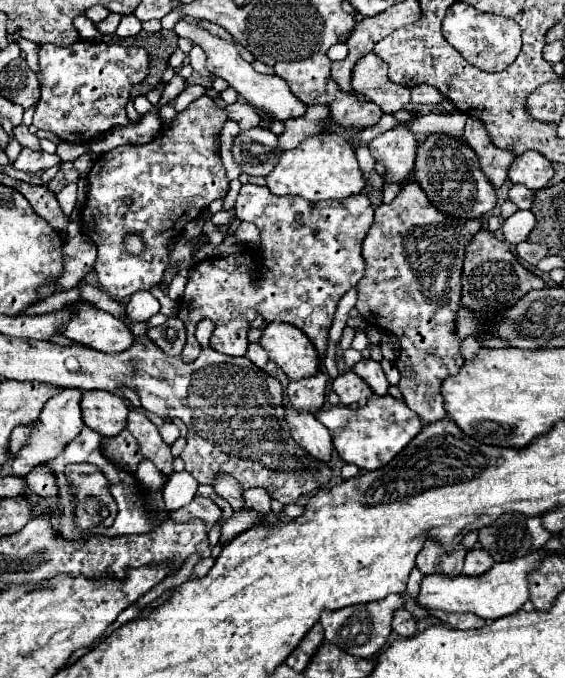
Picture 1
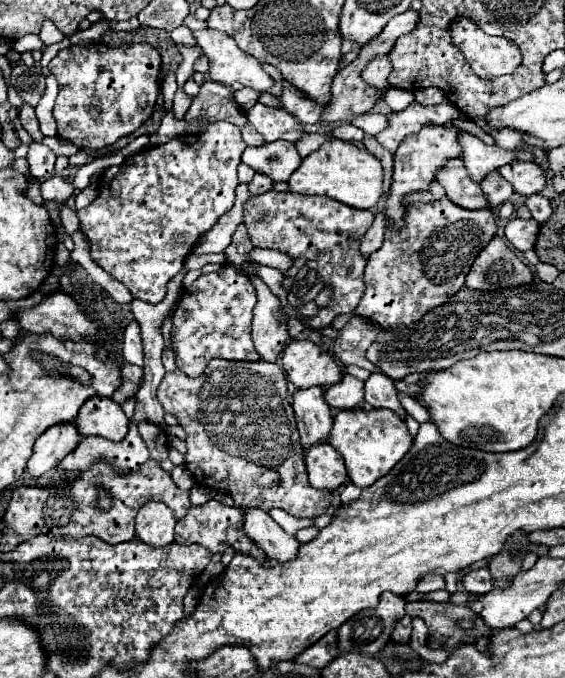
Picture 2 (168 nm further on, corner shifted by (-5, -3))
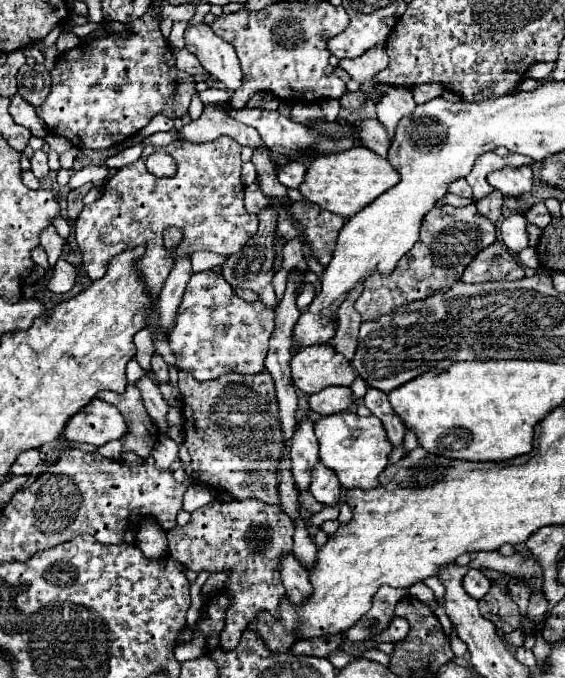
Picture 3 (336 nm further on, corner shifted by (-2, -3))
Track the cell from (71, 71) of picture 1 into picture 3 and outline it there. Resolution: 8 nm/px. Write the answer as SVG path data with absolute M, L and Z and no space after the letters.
M151 8L135 22L127 24L127 30L131 32L127 38L123 38L119 32L113 32L107 26L107 20L103 20L103 24L107 30L105 38L79 44L59 56L55 68L51 70L51 94L45 104L37 108L37 116L47 124L49 132L71 140L71 144L79 150L99 150L121 144L125 138L145 128L155 114L165 114L167 118L183 118L189 112L189 102L195 94L195 78L175 66L175 56L161 36L159 22L151 18Z

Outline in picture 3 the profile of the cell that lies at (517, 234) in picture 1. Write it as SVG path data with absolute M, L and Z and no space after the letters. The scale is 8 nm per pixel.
M523 214L507 216L507 218L503 220L503 224L501 224L503 242L505 242L505 246L507 246L511 252L515 252L515 254L519 254L523 248L527 248L529 238L527 238L525 226L527 226L527 222L525 222Z

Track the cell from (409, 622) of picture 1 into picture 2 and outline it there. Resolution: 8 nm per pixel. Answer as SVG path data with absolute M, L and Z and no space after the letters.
M404 616L398 624L396 624L396 628L394 628L394 632L392 632L392 640L394 642L398 642L398 644L408 644L408 640L410 640L410 634L412 634L412 624L410 624L410 616Z

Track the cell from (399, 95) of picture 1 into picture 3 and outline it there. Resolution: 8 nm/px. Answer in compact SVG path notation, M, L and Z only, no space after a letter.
M373 46L371 50L367 50L365 54L361 54L359 58L355 58L355 60L341 60L339 62L339 66L353 78L353 80L357 80L357 82L369 82L369 80L373 80L373 76L379 72L379 70L383 70L383 68L387 68L387 64L389 64L389 56L387 56L387 52L385 52L385 46Z

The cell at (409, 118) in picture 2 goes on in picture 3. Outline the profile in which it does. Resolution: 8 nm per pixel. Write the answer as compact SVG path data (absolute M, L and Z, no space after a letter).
M387 88L381 98L377 100L377 118L381 124L387 128L389 136L395 134L397 122L405 116L411 114L415 108L415 100L409 88Z

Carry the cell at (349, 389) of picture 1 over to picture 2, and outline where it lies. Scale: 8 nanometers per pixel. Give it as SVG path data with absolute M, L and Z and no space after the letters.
M344 374L340 382L332 384L326 390L326 402L332 408L340 408L340 410L356 408L362 404L362 400L364 400L364 382L350 374Z

